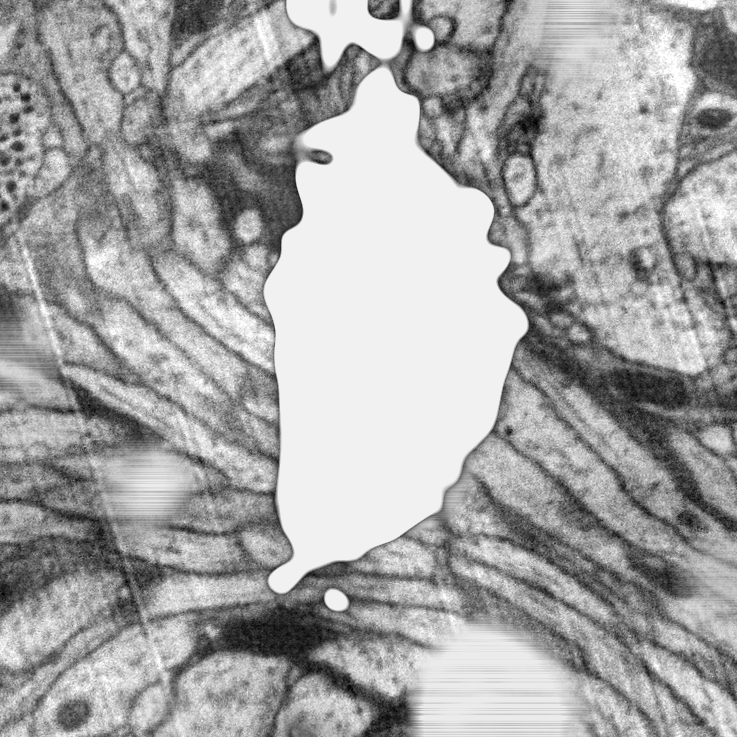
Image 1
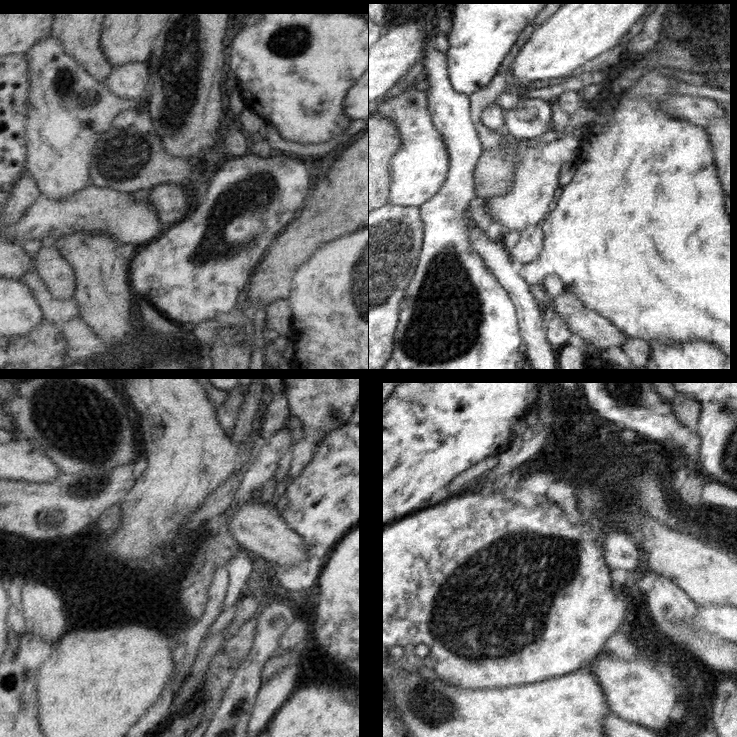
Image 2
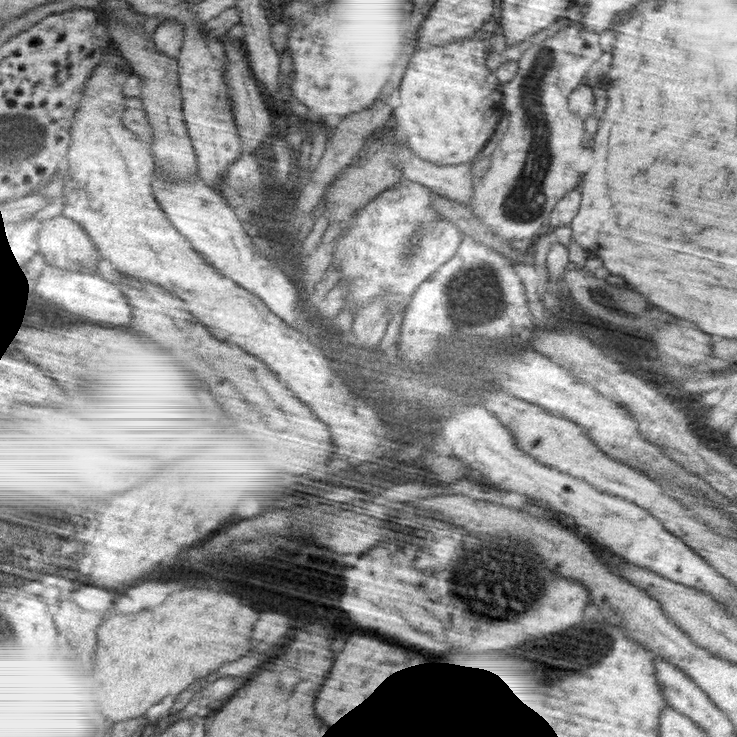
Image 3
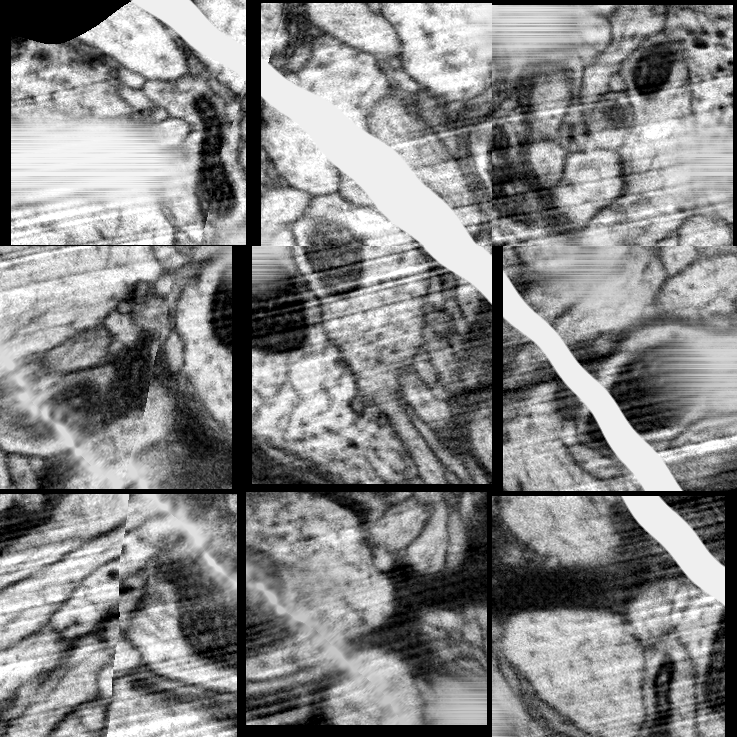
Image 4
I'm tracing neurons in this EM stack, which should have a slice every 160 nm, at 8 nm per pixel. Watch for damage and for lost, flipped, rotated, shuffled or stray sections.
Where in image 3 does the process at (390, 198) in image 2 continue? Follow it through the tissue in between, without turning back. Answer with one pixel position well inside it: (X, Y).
(449, 106)

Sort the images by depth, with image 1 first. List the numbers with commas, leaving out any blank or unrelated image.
1, 3, 4, 2

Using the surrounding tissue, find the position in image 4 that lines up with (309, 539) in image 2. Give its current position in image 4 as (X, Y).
(391, 511)

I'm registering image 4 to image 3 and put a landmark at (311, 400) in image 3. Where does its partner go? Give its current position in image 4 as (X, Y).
(432, 409)

